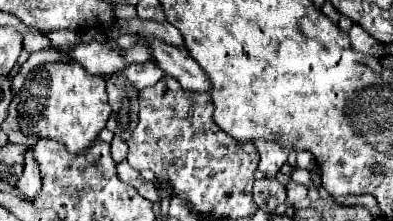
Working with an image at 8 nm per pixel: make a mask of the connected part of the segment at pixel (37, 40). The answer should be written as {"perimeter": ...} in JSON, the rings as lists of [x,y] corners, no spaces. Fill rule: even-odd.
{"perimeter":[[[22,25],[20,27],[20,33],[24,37],[24,49],[28,53],[36,53],[36,51],[42,51],[42,49],[50,49],[52,47],[52,43],[46,37],[46,33],[44,31],[36,31],[36,27],[32,29],[32,27]]]}

